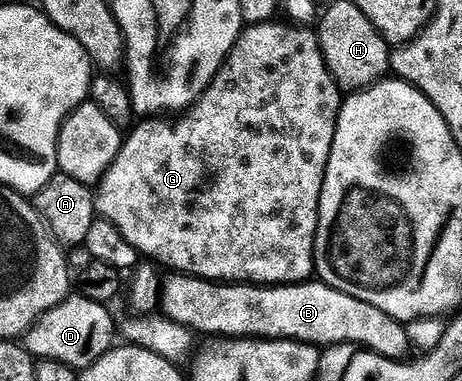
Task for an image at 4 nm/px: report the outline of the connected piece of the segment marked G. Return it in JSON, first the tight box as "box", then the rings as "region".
{"box":[95,24,342,287],"region":[[[276,24],[248,25],[245,28],[236,48],[228,56],[227,63],[220,68],[220,74],[212,82],[212,88],[203,94],[202,99],[197,100],[185,121],[176,121],[171,125],[168,122],[171,120],[168,119],[141,120],[140,126],[137,124],[123,138],[120,154],[114,159],[114,163],[95,190],[97,214],[103,220],[114,223],[114,227],[118,227],[118,231],[122,231],[122,235],[126,235],[128,242],[145,258],[153,257],[148,259],[169,265],[177,274],[202,277],[205,281],[217,283],[251,283],[265,287],[304,283],[313,276],[316,267],[316,232],[322,183],[326,167],[330,163],[336,120],[342,104],[342,90],[336,86],[336,81],[326,67],[319,36],[308,27]]]}

